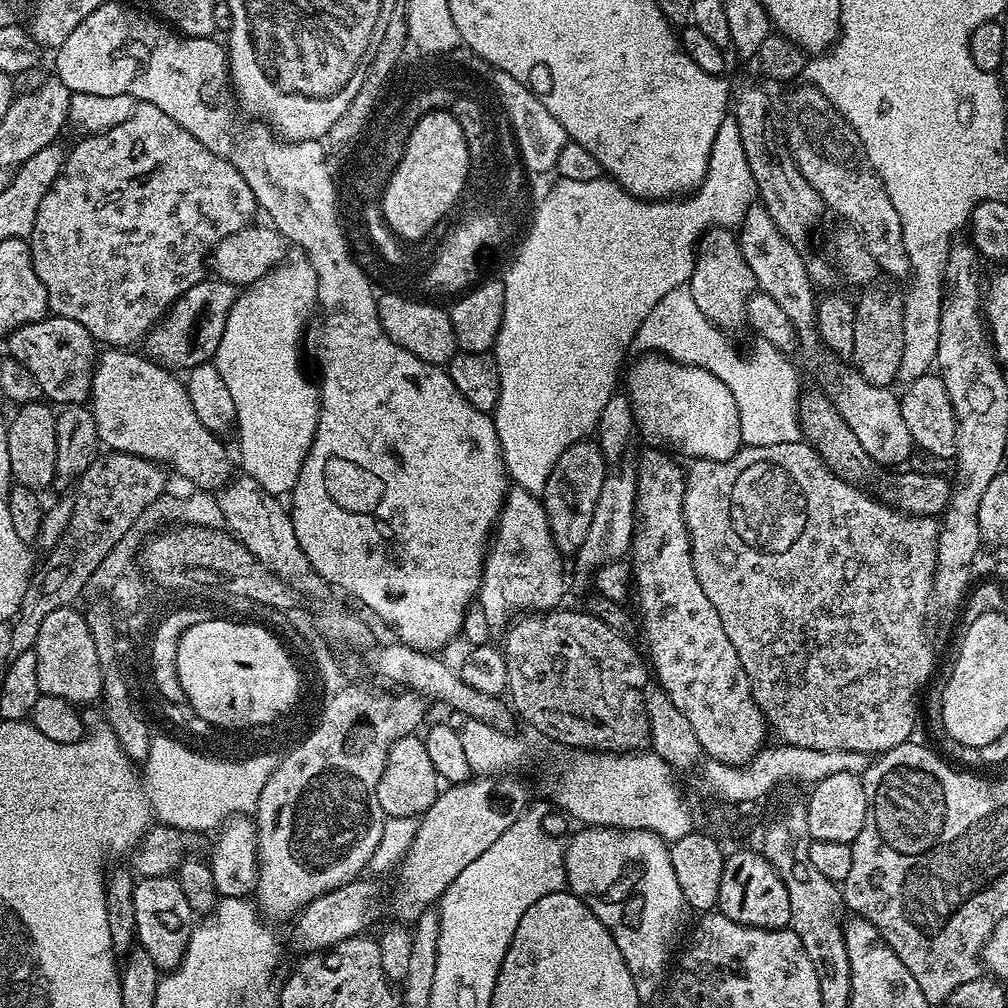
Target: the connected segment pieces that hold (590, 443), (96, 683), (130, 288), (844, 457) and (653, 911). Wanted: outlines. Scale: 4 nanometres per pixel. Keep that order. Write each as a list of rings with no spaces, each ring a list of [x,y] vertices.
[[[592,438],[579,440],[564,451],[558,462],[554,462],[554,470],[550,470],[542,499],[552,537],[561,553],[574,554],[582,546],[582,542],[586,542],[590,522],[594,519],[594,506],[598,506],[598,494],[602,494],[606,475],[604,468],[606,461],[603,452]]]
[[[69,606],[53,610],[38,626],[36,661],[38,662],[38,686],[41,693],[62,698],[77,706],[101,699],[103,676],[98,650],[94,650],[94,638],[88,625],[87,615],[79,607]]]
[[[137,103],[134,114],[130,114],[130,118],[126,118],[124,122],[118,122],[118,126],[105,132],[85,135],[80,139],[84,140],[78,141],[65,155],[64,165],[54,186],[50,186],[46,198],[42,198],[42,206],[38,206],[30,237],[33,268],[46,288],[48,306],[55,315],[70,318],[78,322],[78,326],[86,326],[93,341],[101,345],[104,343],[104,346],[128,350],[143,341],[149,330],[164,317],[179,296],[186,294],[186,290],[190,290],[190,286],[194,286],[199,280],[205,279],[209,250],[215,248],[224,238],[229,238],[236,231],[251,225],[257,219],[255,216],[258,216],[258,205],[250,186],[246,186],[246,178],[238,174],[233,164],[206,150],[206,146],[202,146],[198,138],[182,130],[182,126],[178,126],[178,122],[170,118],[170,114],[162,114],[162,110],[158,110],[158,106],[153,104]]]
[[[805,391],[800,397],[800,426],[802,436],[808,444],[814,446],[817,455],[822,457],[826,466],[838,478],[867,490],[876,499],[895,508],[897,512],[907,512],[910,516],[939,517],[948,507],[953,485],[947,475],[934,477],[916,474],[909,470],[889,470],[881,466],[862,450],[862,442],[854,438],[854,430],[846,426],[842,414],[832,405],[832,400],[823,391]]]
[[[584,826],[579,830],[581,832],[571,833],[564,849],[564,876],[567,887],[573,896],[580,897],[582,903],[594,913],[598,922],[602,922],[602,926],[606,926],[606,930],[614,938],[634,978],[638,998],[641,1002],[651,1001],[665,983],[666,973],[669,971],[668,959],[671,958],[672,951],[673,956],[677,951],[676,943],[680,940],[680,931],[684,928],[684,912],[686,913],[682,890],[670,862],[669,845],[658,834],[646,830],[591,826]]]

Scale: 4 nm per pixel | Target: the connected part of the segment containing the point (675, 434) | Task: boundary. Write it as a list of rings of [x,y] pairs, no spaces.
[[[659,354],[641,355],[636,362],[626,372],[626,395],[639,435],[673,453],[681,452],[676,453],[681,457],[697,460],[728,460],[740,451],[738,406],[726,382],[706,369],[679,364]]]

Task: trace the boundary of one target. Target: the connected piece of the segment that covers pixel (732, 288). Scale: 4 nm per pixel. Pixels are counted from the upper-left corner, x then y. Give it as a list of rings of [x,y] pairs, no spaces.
[[[710,228],[700,238],[696,265],[688,279],[698,309],[709,322],[723,330],[744,328],[747,321],[747,301],[757,291],[756,279],[740,249],[737,233],[730,228]]]

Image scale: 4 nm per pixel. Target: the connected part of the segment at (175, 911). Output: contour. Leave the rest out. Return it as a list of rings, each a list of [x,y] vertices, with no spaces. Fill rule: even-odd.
[[[175,875],[146,876],[137,883],[134,890],[134,922],[139,947],[150,954],[156,967],[161,970],[175,968],[184,956],[194,927],[192,907]]]

